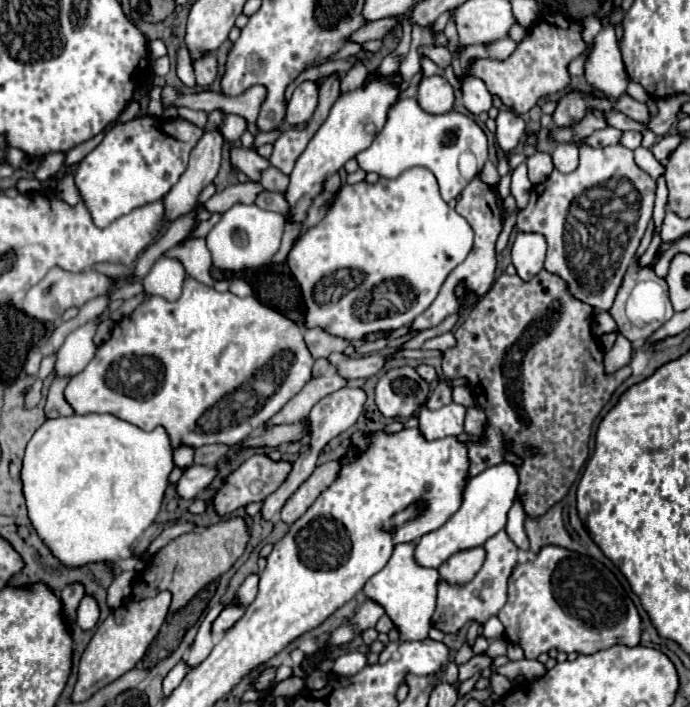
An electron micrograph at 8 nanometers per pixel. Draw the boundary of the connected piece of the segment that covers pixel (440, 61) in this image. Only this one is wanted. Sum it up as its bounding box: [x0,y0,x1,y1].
[417,44,451,68]

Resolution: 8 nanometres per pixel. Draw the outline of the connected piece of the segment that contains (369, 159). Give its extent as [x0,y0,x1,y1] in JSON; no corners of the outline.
[355,98,487,202]

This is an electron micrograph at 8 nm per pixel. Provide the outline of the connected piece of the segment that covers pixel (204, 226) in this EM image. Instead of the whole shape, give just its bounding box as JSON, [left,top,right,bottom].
[191,214,221,236]

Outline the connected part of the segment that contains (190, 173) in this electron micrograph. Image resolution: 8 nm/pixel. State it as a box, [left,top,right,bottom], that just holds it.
[163,112,223,222]

